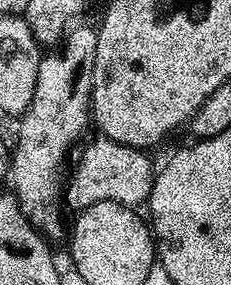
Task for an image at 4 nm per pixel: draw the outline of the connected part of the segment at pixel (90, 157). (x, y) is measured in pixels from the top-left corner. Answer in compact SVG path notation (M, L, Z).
M95 137L92 143L82 144L83 152L79 155L79 160L75 163L75 172L70 172L65 183L65 203L72 207L72 212L78 213L89 209L89 205L97 205L101 201L113 201L132 209L139 209L150 200L151 190L155 184L157 174L156 164L151 164L151 159L146 150L138 147L126 147L112 139Z

